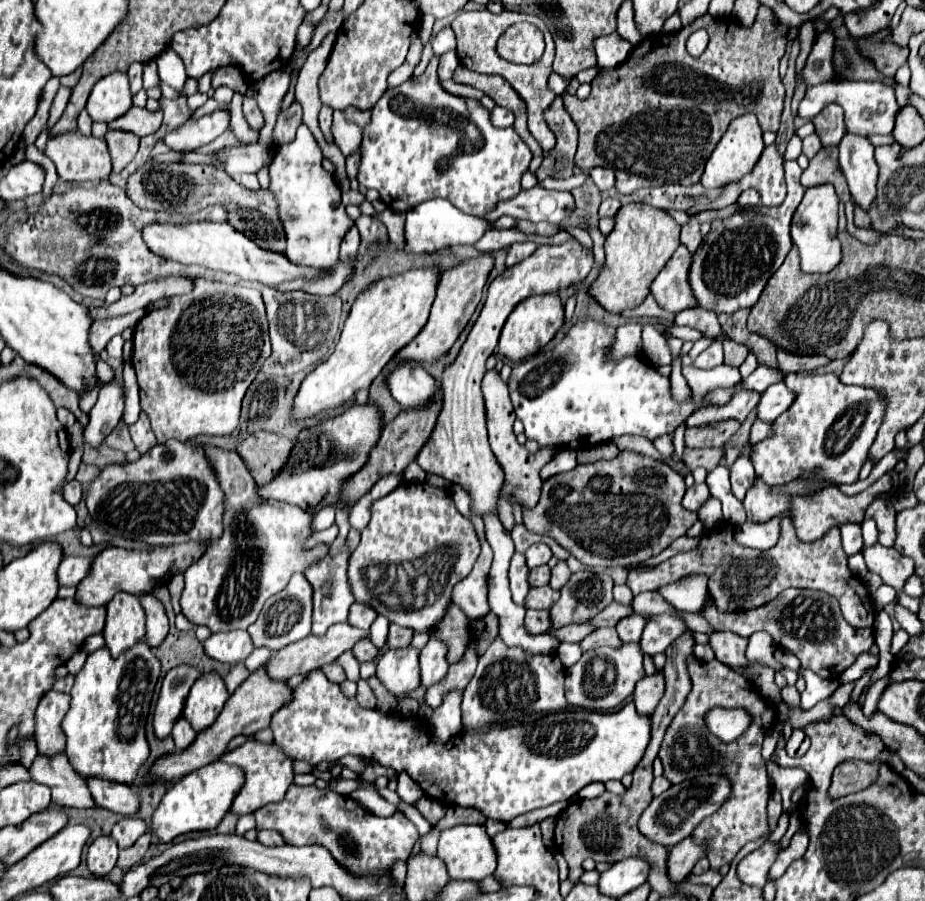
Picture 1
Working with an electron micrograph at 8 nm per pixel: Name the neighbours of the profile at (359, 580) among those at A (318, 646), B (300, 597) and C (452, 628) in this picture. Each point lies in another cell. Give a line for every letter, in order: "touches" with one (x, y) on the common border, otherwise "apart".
A: apart
B: apart
C: touches (440, 620)

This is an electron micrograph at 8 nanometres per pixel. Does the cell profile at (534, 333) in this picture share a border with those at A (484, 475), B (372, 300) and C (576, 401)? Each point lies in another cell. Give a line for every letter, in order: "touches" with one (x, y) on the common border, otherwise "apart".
A: touches (515, 307)
B: apart
C: touches (530, 356)

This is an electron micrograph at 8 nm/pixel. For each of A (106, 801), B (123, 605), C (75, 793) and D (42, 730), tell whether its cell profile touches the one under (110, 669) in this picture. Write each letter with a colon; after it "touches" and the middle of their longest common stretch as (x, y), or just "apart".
A: touches (107, 779)
B: touches (123, 651)
C: touches (72, 766)
D: touches (63, 719)

